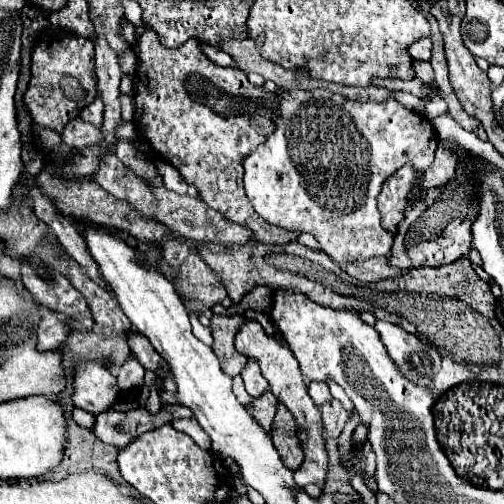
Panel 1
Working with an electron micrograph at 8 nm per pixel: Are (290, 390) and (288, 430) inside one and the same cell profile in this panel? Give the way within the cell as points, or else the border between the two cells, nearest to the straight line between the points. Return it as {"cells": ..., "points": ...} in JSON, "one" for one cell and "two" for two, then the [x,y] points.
{"cells":"two","points":[[279,402],[283,403],[290,410],[290,413],[294,415],[294,419],[299,427],[302,449],[305,453],[302,466],[293,472]]}

